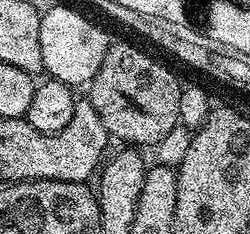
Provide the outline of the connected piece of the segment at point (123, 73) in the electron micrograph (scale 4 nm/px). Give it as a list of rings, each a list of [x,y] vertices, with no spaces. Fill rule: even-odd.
[[[113,41],[102,60],[102,68],[90,83],[90,101],[102,116],[109,135],[132,134],[131,145],[154,148],[180,122],[179,82],[160,62],[155,62],[144,50],[128,42]]]

